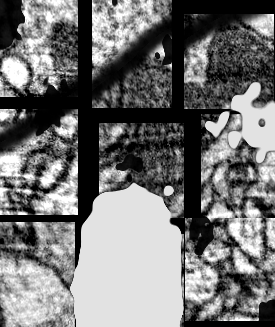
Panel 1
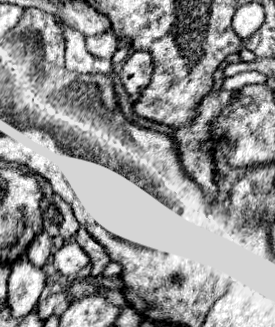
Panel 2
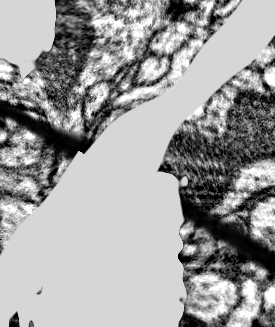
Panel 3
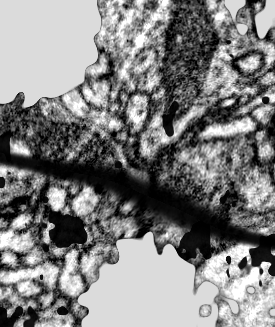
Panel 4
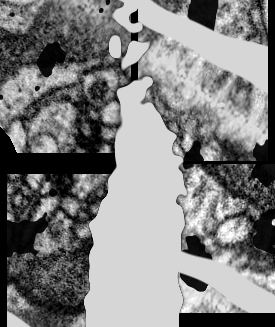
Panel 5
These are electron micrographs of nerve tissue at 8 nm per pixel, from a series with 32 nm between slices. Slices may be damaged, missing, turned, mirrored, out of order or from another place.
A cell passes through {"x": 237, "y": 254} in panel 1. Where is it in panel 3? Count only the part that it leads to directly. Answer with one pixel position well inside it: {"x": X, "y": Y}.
{"x": 273, "y": 297}

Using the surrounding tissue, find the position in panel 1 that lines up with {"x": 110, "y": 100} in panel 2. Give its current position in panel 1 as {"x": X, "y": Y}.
{"x": 123, "y": 93}

